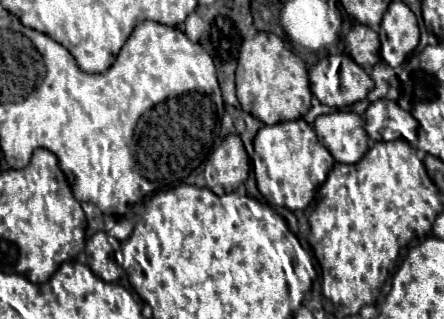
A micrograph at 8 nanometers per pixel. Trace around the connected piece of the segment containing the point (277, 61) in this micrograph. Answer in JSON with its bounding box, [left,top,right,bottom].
[236,32,312,124]

